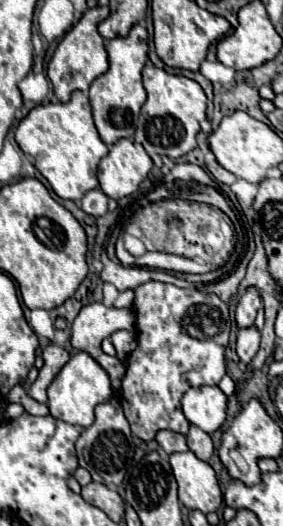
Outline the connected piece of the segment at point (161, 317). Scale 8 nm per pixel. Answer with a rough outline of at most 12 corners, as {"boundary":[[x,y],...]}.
{"boundary":[[148,281],[120,401],[132,433],[186,435],[226,375],[228,305]]}

